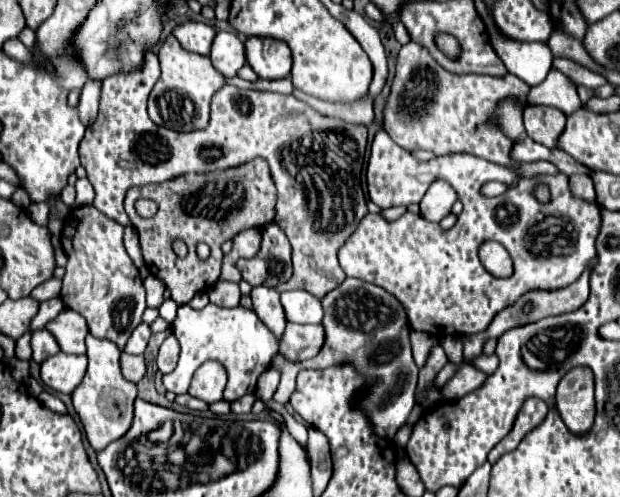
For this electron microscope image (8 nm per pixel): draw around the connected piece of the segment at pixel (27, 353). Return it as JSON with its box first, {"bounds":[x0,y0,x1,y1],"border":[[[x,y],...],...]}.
{"bounds":[16,331,32,359],"border":[[[26,331],[18,341],[16,341],[16,357],[20,359],[30,359],[32,357],[32,349],[30,349],[30,337],[32,337],[32,331]]]}

